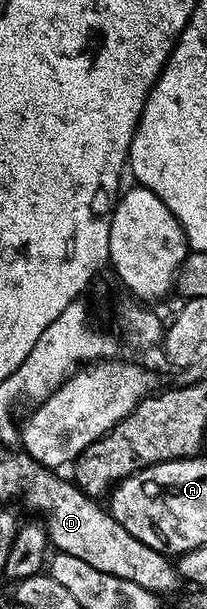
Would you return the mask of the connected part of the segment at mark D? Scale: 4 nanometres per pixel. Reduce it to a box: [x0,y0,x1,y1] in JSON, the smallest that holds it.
[18,452,181,592]

